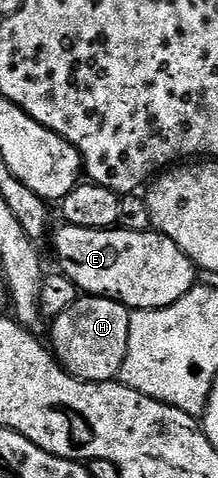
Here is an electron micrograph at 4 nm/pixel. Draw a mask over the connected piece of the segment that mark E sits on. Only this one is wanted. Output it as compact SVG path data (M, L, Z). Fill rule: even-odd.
M60 226L52 234L59 269L83 293L116 298L132 311L157 310L177 303L197 285L198 268L164 234L153 230L130 232L117 226L106 229Z

